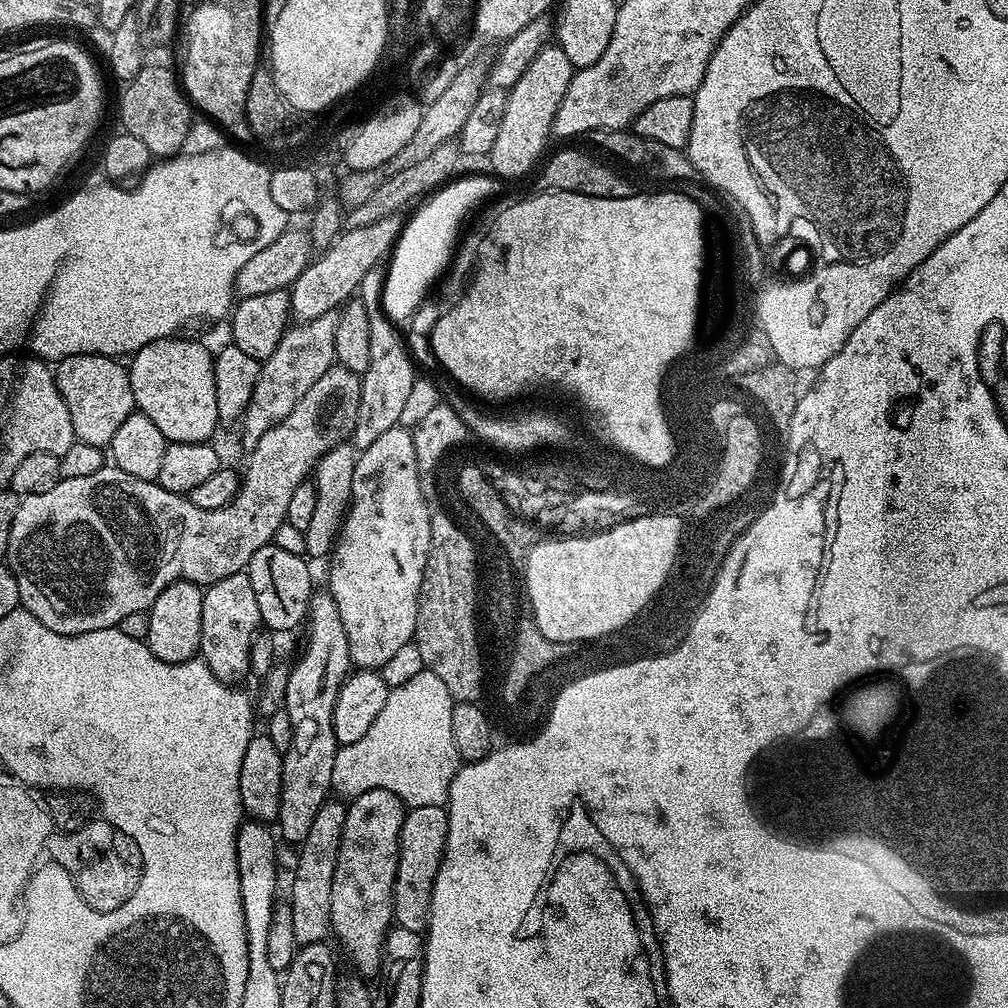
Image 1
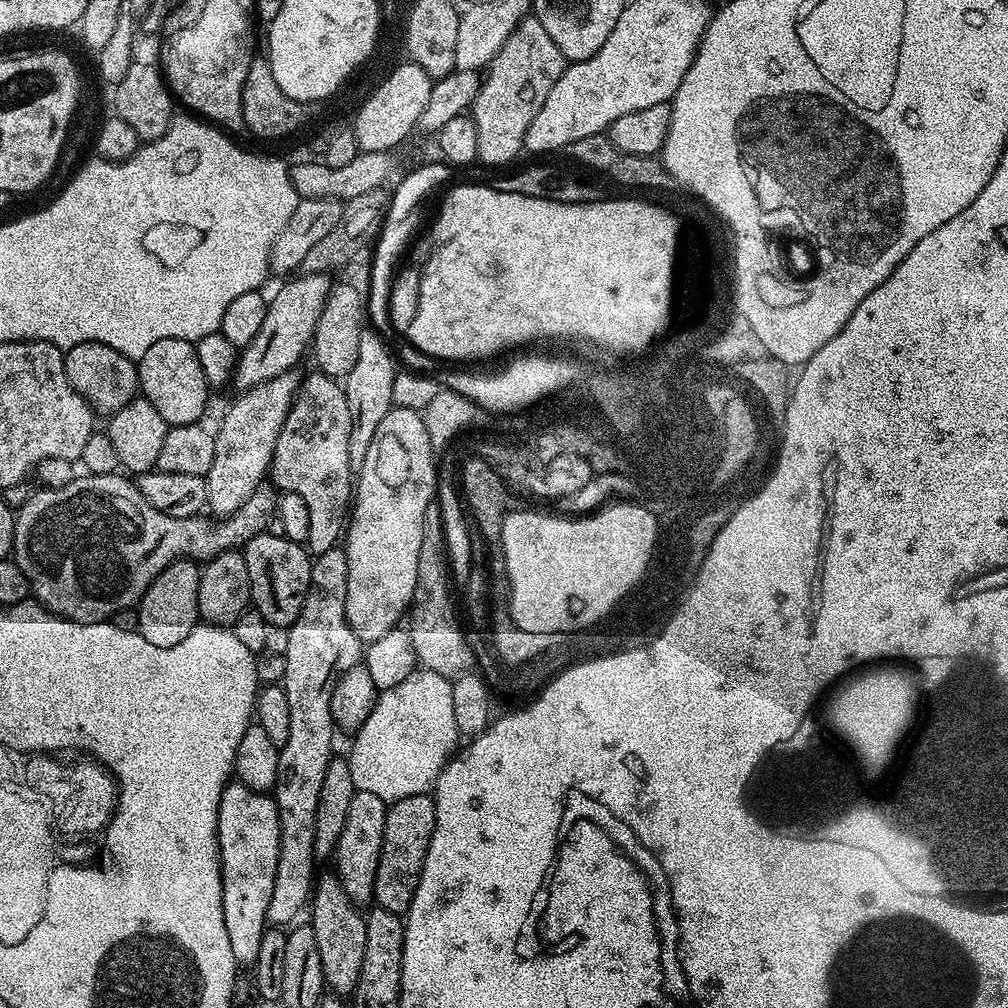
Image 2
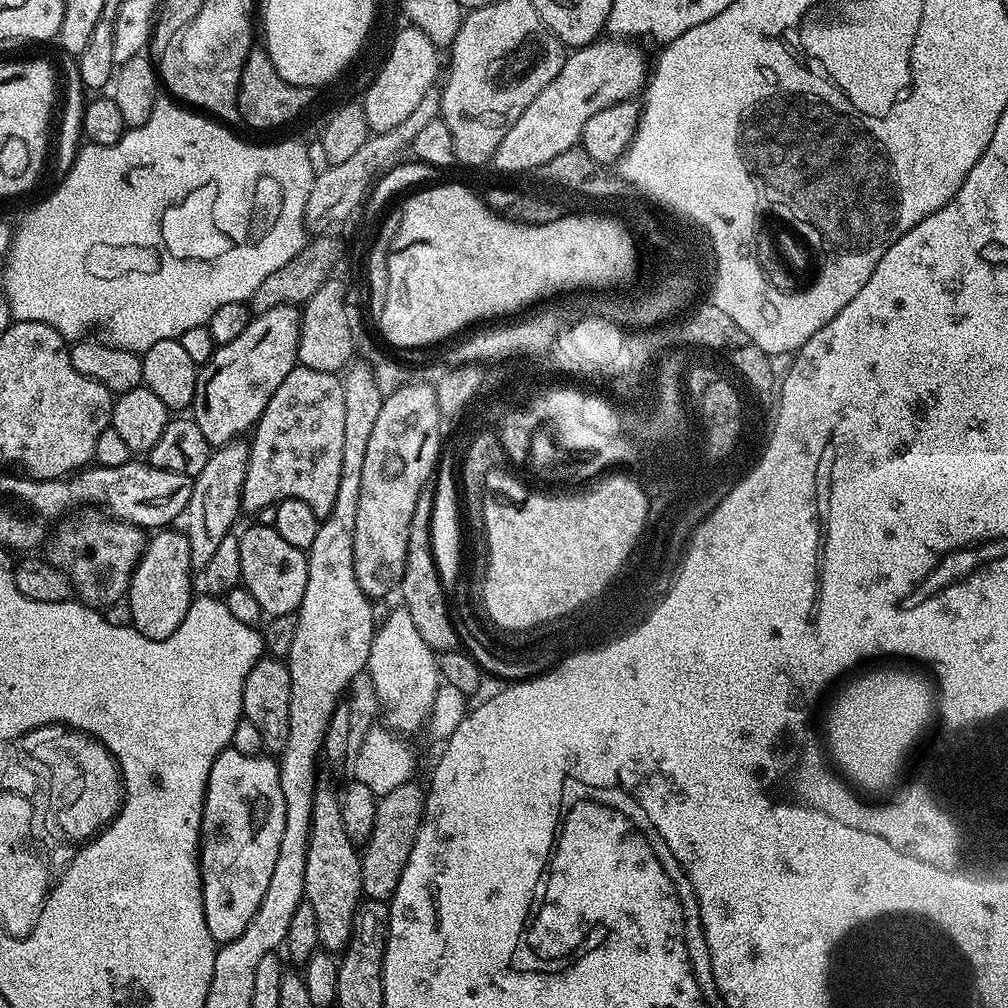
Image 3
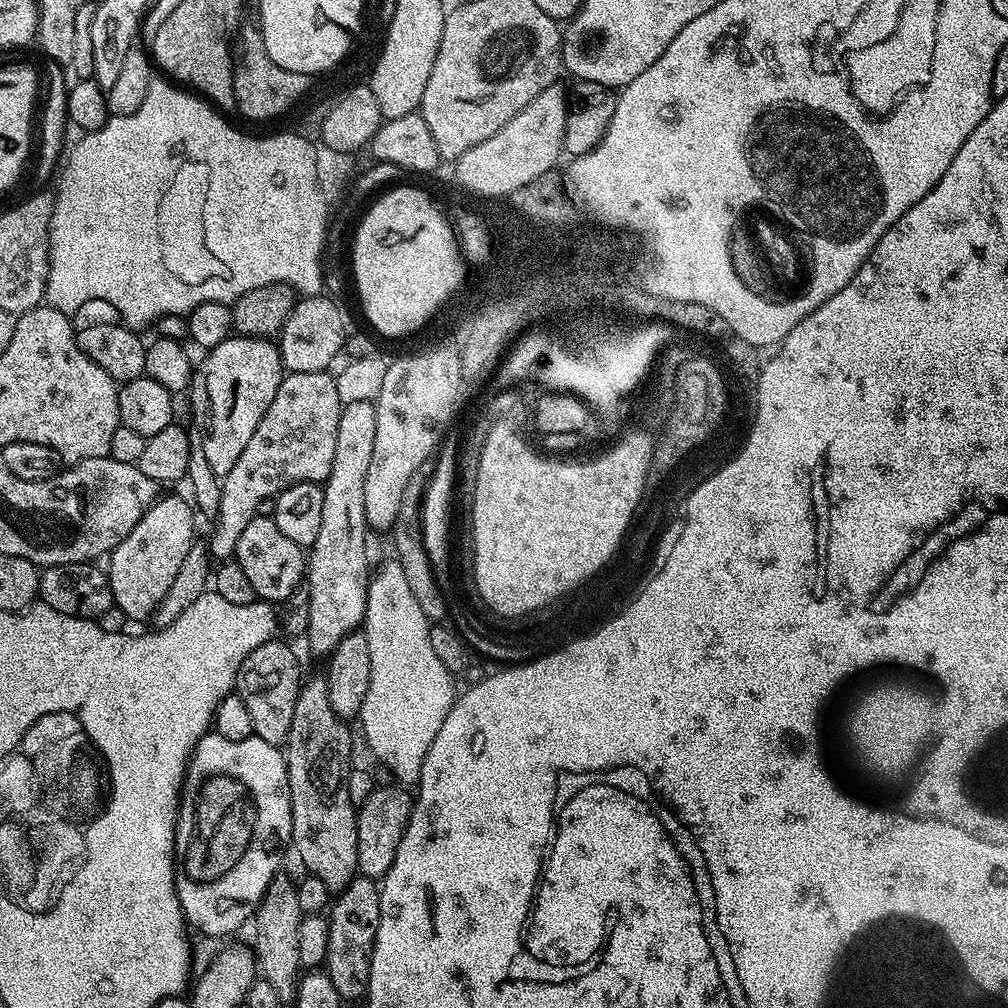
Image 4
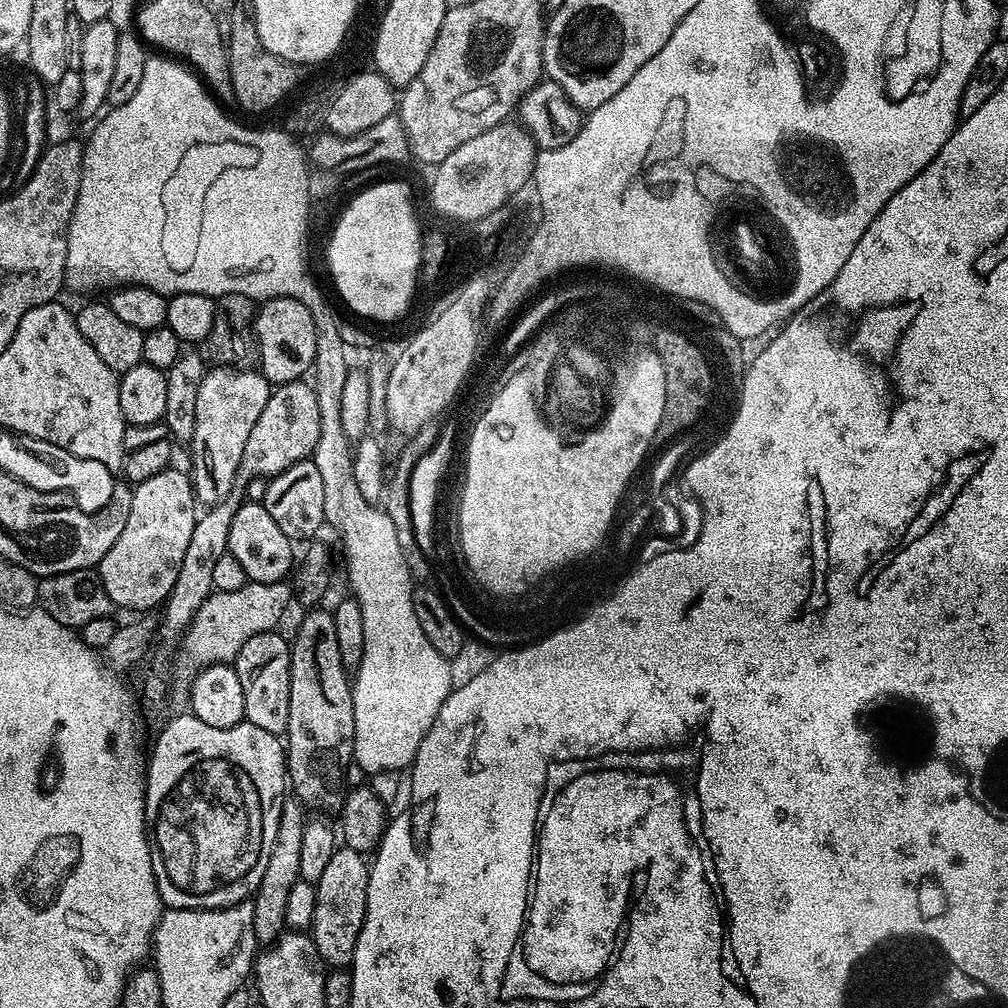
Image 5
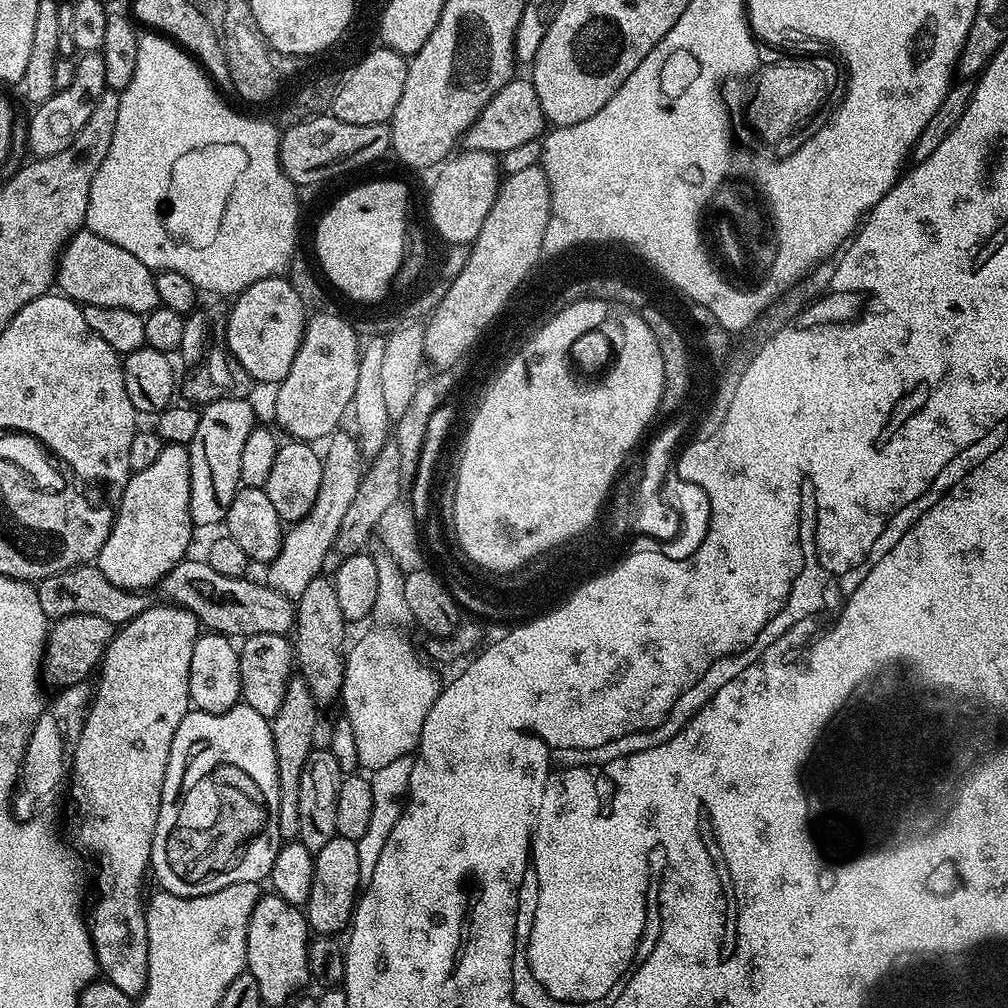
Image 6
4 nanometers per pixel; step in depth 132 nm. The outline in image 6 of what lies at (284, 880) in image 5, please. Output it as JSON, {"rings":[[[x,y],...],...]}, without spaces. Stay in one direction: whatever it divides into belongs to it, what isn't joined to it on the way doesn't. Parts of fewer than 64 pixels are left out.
{"rings":[[[292,678],[286,686],[286,694],[282,698],[278,714],[270,720],[278,766],[278,826],[280,835],[285,841],[298,837],[298,785],[302,783],[302,766],[306,766],[306,758],[317,743],[316,711],[318,711],[317,702],[310,694],[306,682]]]}

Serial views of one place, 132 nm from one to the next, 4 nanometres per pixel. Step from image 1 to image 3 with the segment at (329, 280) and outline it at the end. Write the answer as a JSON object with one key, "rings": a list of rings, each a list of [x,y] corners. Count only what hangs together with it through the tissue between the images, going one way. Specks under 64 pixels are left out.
{"rings":[[[284,304],[274,306],[273,309],[266,310],[260,315],[253,315],[246,330],[242,330],[242,334],[238,334],[234,342],[219,345],[215,354],[197,371],[190,418],[198,426],[198,430],[202,430],[202,435],[210,446],[230,444],[233,440],[243,437],[244,431],[247,433],[255,429],[256,422],[262,410],[266,410],[266,402],[270,402],[274,390],[278,390],[278,386],[282,386],[283,380],[286,379],[286,374],[290,374],[290,370],[297,367],[300,313],[299,307]]]}

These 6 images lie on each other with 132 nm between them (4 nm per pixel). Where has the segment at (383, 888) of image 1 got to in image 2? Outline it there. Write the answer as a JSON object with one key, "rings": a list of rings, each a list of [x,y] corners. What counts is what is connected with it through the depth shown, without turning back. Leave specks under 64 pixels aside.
{"rings":[[[357,792],[350,801],[350,811],[346,814],[346,826],[342,826],[342,838],[338,838],[334,861],[335,875],[340,877],[342,890],[358,906],[372,900],[374,874],[378,874],[378,858],[382,850],[382,830],[386,826],[388,813],[386,801],[374,794]]]}

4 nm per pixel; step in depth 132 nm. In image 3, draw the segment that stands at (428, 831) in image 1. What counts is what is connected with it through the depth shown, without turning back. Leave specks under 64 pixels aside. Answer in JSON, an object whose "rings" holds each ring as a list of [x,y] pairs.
{"rings":[[[409,782],[377,799],[374,830],[370,830],[370,838],[363,845],[360,857],[362,893],[367,899],[391,901],[424,817],[425,795],[425,789],[421,785],[419,788],[416,782]]]}

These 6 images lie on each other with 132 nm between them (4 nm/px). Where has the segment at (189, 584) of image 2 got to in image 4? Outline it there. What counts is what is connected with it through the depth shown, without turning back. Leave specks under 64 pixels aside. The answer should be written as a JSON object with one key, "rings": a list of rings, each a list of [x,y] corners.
{"rings":[[[161,495],[142,514],[142,518],[118,542],[107,557],[106,571],[115,607],[124,611],[129,621],[144,620],[155,613],[166,598],[175,576],[182,570],[182,562],[192,549],[192,516],[194,508],[180,496]]]}

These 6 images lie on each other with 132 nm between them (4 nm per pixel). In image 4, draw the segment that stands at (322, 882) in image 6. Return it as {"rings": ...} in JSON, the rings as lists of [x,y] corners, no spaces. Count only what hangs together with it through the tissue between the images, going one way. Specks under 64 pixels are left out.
{"rings":[[[359,874],[353,876],[348,885],[335,893],[326,915],[328,941],[323,967],[330,982],[334,982],[334,990],[338,990],[341,1001],[356,1000],[359,996],[361,999],[368,990],[370,958],[380,921],[380,894],[377,881]]]}

